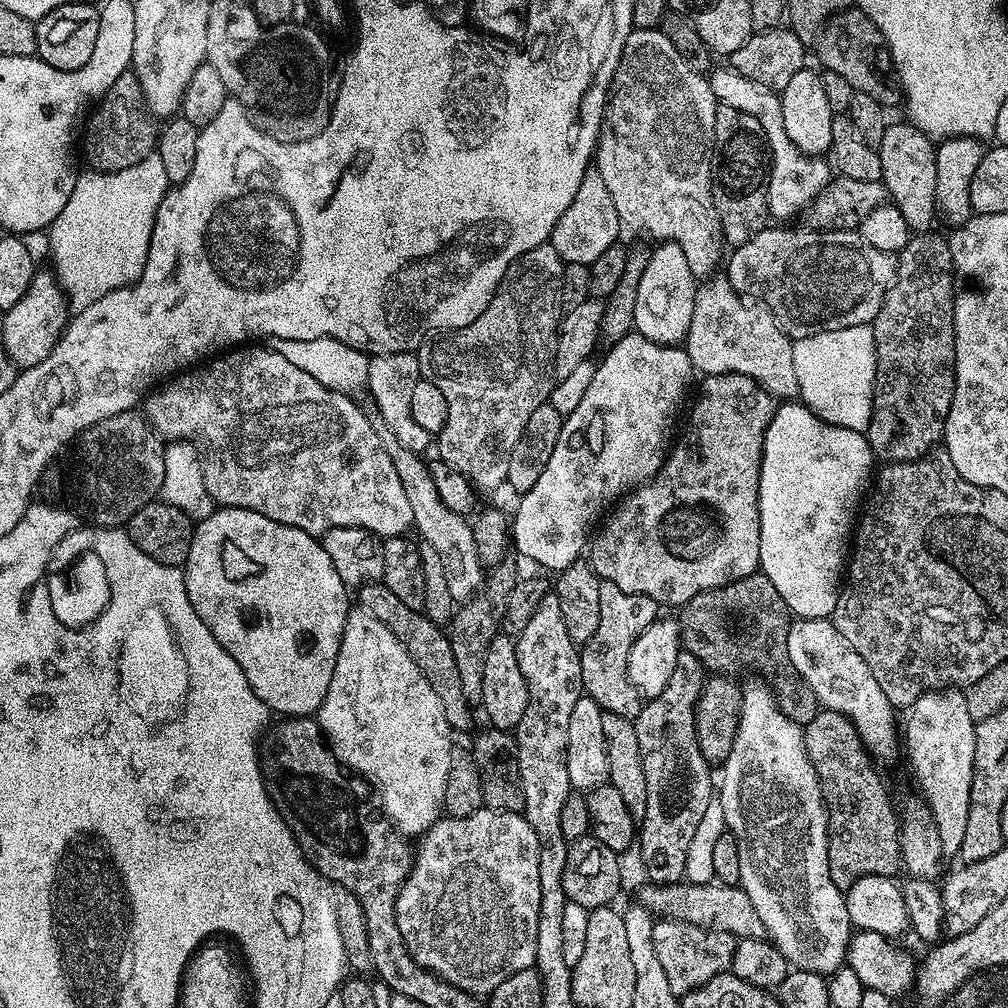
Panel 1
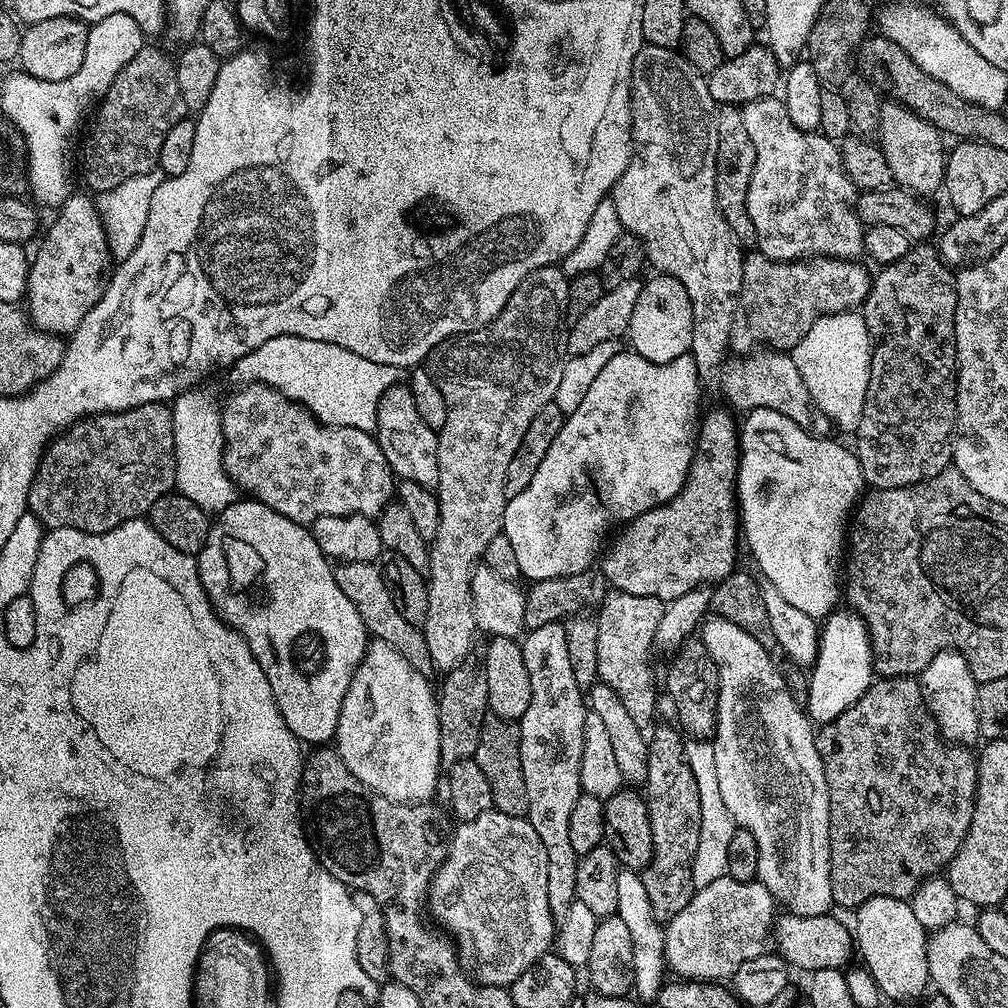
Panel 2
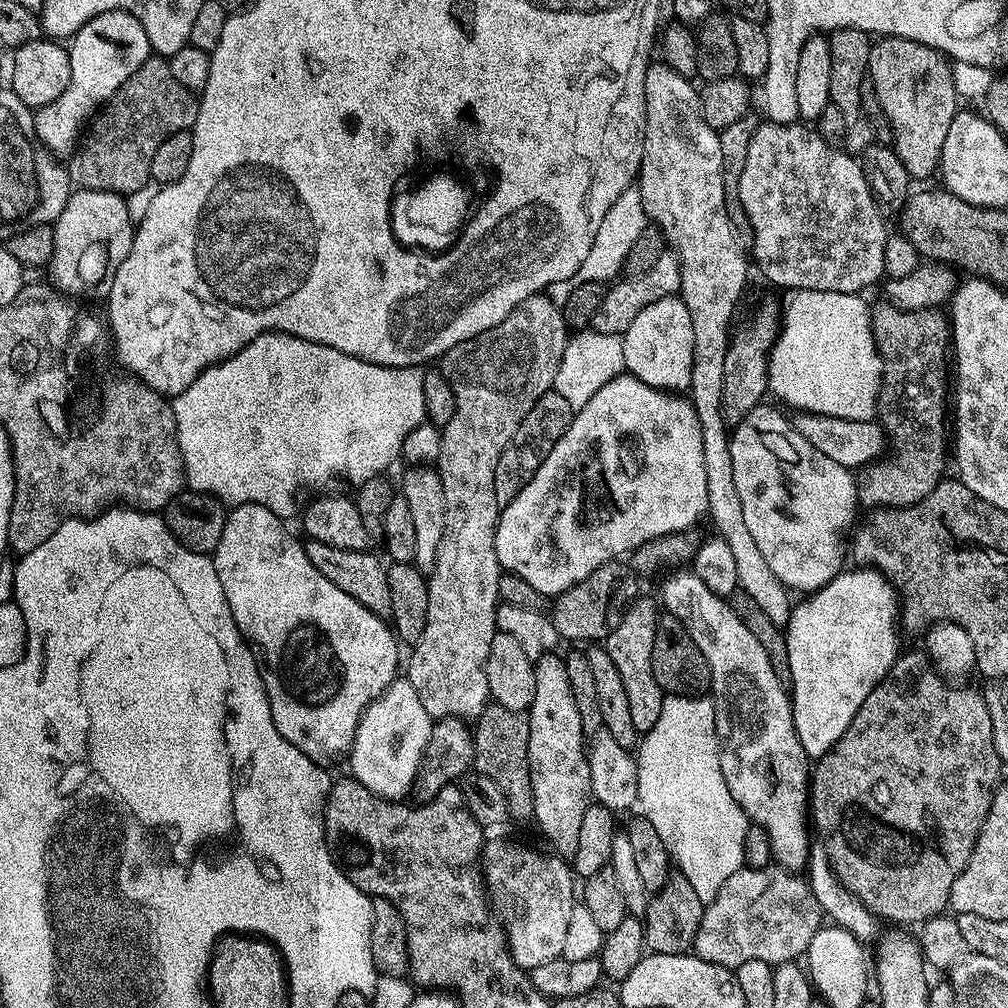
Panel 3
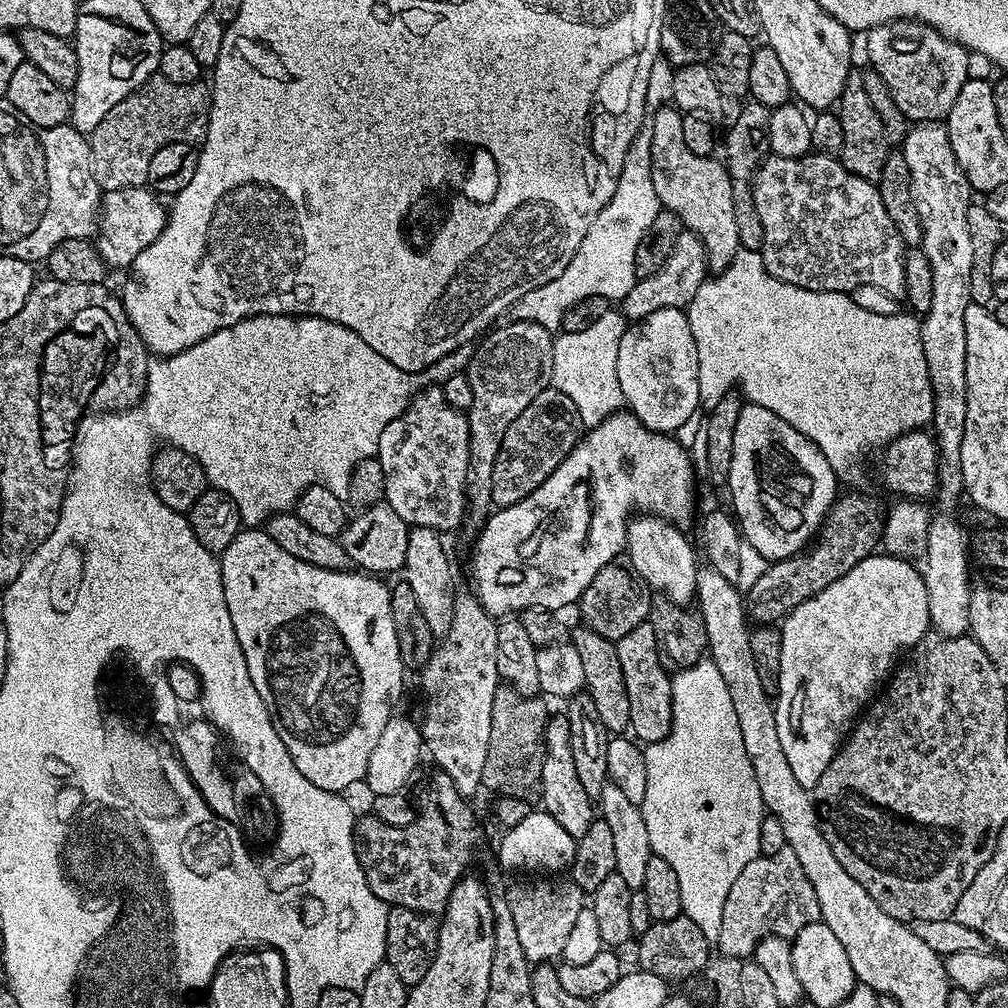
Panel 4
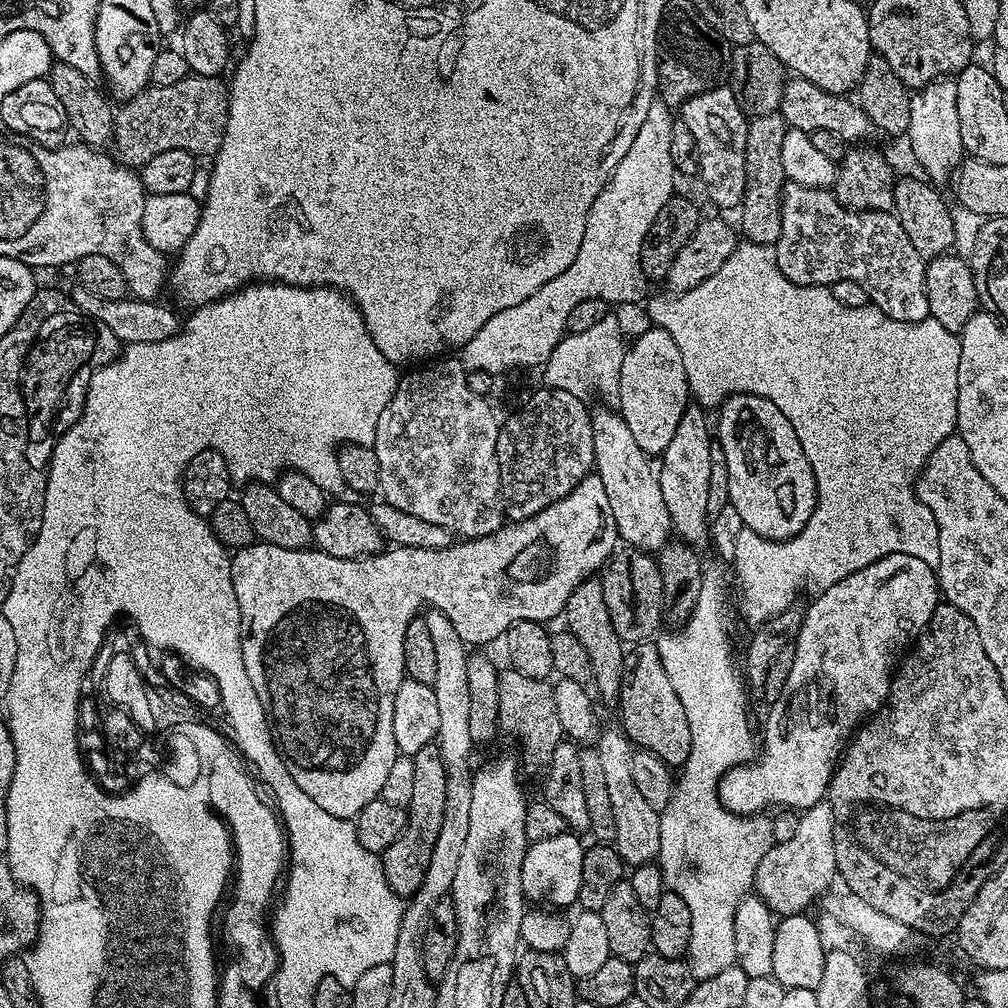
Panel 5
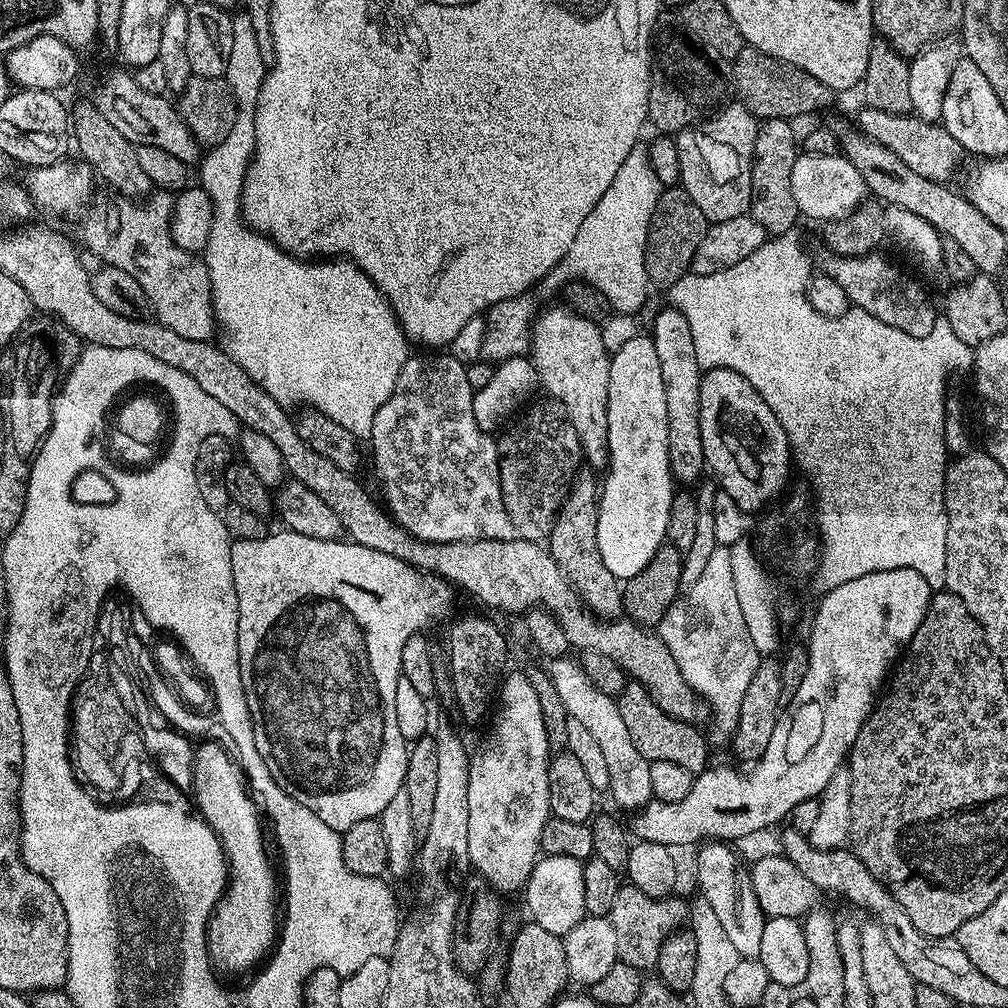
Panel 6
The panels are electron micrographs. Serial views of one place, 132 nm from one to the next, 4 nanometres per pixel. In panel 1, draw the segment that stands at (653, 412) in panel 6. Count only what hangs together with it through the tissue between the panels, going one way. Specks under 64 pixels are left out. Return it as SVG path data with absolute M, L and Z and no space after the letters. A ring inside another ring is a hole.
M657 243L649 251L648 265L638 282L638 298L634 302L635 331L655 344L679 345L687 337L690 318L694 316L697 287L697 277L692 275L682 246Z

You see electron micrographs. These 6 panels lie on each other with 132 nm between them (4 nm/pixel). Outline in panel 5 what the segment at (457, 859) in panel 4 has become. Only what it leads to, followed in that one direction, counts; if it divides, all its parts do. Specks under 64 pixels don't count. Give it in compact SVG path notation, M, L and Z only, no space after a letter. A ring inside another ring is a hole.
M425 750L412 756L414 762L414 798L408 812L408 821L402 830L402 834L398 834L398 838L394 838L394 842L390 842L390 846L382 853L386 882L401 898L411 898L422 886L422 878L426 878L426 870L430 866L430 854L434 850L434 842L438 842L438 830L442 826L442 810L446 810L446 786L450 772L439 755L432 753L431 756L430 753L431 751Z

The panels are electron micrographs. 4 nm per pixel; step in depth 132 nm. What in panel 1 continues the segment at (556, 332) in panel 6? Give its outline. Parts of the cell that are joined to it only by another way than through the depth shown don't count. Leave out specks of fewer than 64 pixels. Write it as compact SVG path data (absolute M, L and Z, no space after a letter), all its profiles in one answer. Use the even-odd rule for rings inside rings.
M751 679L743 681L734 746L724 759L724 773L718 776L718 799L724 827L738 842L738 886L750 898L754 910L758 910L767 939L788 959L789 965L828 978L845 967L848 943L854 933L844 901L845 893L834 886L834 878L830 878L828 812L824 808L814 766L806 754L803 727L782 714L767 684Z

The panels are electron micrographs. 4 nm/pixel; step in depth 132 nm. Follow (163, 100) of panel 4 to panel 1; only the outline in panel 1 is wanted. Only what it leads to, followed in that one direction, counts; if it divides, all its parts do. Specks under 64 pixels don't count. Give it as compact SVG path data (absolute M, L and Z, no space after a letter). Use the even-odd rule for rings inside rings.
M131 70L124 72L122 78L118 78L118 82L110 86L110 90L98 101L87 120L82 128L84 156L88 159L87 167L93 172L125 170L155 153L158 124L144 105L142 86L136 73Z

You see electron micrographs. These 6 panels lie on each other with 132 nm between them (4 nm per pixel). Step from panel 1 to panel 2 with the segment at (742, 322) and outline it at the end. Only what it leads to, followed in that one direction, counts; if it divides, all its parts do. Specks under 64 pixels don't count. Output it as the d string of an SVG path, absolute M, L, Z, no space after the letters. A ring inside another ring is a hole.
M756 350L739 358L728 358L720 370L719 391L724 392L725 398L729 400L727 403L733 409L741 408L741 413L747 414L756 408L778 410L778 414L786 414L790 422L802 426L806 434L831 437L834 431L832 420L826 418L826 414L822 414L822 410L818 410L810 398L810 390L806 390L798 368L794 366L791 355L784 350Z

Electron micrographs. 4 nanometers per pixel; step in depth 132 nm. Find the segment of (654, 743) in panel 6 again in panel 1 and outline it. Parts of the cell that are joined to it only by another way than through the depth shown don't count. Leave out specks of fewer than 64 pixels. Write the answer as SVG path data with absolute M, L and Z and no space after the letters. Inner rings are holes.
M601 580L598 590L598 630L594 638L580 648L580 665L585 693L598 706L610 714L635 721L642 707L642 697L630 682L627 663L630 662L630 646L638 642L638 634L658 619L658 606L654 598L642 594L630 594L618 590L614 582Z

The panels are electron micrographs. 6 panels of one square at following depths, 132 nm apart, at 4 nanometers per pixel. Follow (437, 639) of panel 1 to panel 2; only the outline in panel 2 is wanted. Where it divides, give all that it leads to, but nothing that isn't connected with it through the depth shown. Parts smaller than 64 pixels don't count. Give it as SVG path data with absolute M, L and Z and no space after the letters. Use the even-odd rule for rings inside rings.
M337 563L334 571L342 594L346 594L346 598L350 598L350 602L354 602L362 622L368 627L369 633L375 639L385 640L390 646L399 648L401 654L411 664L417 666L431 665L430 650L426 644L423 631L417 625L406 622L406 618L402 618L402 614L398 614L398 606L394 606L394 598L390 594L388 583L379 563Z

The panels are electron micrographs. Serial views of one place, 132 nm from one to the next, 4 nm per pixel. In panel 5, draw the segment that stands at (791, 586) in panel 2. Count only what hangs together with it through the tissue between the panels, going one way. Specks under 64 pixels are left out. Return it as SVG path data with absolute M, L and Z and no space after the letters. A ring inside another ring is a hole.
M734 394L728 396L722 401L718 415L720 415L720 421L715 421L714 424L714 436L718 443L722 446L724 451L724 461L726 462L726 470L728 471L728 477L730 478L730 498L729 504L734 506L734 510L738 510L738 515L742 517L745 529L753 536L761 536L766 538L769 542L773 540L791 541L792 537L799 536L800 532L807 528L810 522L810 514L814 514L814 506L816 505L816 483L814 482L814 474L810 470L810 462L808 461L808 455L802 450L802 442L794 434L794 426L790 422L786 422L786 414L782 414L782 410L778 410L778 406L774 406L774 402L770 402L766 398L762 398L758 394Z

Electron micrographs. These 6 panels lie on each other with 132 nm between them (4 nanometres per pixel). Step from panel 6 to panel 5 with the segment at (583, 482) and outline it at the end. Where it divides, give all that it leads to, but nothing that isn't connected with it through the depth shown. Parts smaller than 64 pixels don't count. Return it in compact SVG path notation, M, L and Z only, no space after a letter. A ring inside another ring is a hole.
M585 578L572 591L564 607L562 620L568 623L565 624L567 631L572 632L574 638L578 638L578 642L582 642L586 658L590 658L591 683L596 684L595 695L600 695L604 700L619 701L626 645L620 639L618 630L614 630L614 622L610 622L610 610L606 610L606 598L602 595L599 579Z

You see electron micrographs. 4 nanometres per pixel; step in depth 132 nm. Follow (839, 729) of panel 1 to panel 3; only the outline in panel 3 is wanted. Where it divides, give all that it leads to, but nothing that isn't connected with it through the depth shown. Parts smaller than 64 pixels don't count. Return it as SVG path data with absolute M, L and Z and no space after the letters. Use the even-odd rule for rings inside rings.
M905 651L893 664L883 682L874 690L870 690L858 714L854 714L850 726L846 726L846 734L842 734L842 738L834 742L834 746L825 756L815 761L810 772L810 816L814 821L815 831L816 828L820 831L819 839L823 843L829 862L832 863L834 874L839 878L840 884L846 886L846 890L850 890L850 894L854 894L858 902L862 902L862 906L872 911L873 916L881 921L889 920L892 926L919 926L927 920L933 920L948 908L950 886L954 886L954 878L958 878L966 862L970 862L970 854L982 830L982 822L986 822L994 790L1001 779L1002 767L1000 755L994 750L994 730L990 726L990 710L986 710L983 691L959 688L956 685L959 683L949 682L933 664L932 657L927 651L907 652Z

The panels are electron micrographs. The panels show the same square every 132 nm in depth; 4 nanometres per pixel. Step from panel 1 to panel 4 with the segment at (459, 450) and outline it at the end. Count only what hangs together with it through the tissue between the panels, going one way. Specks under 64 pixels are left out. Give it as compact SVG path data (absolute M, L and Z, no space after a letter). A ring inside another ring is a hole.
M512 320L507 323L493 327L475 345L476 353L466 369L468 381L474 389L474 402L470 402L466 413L472 455L467 493L470 520L476 526L483 525L493 507L492 463L494 458L498 458L498 450L510 422L518 418L518 414L522 414L522 410L526 410L526 406L530 406L530 402L534 402L534 398L538 398L538 394L542 394L542 390L552 382L551 367L554 366L555 348L553 333L534 322ZM464 594L457 595L454 602L454 614L450 622L450 630L445 636L433 647L432 657L426 662L426 666L419 673L420 688L424 691L424 724L419 725L422 737L423 747L432 755L432 760L437 765L439 771L450 774L450 782L454 782L454 786L458 786L458 794L462 794L466 798L472 798L476 791L481 791L484 779L482 778L482 766L486 766L486 750L490 750L490 714L494 710L494 694L497 688L501 687L502 681L498 674L498 630L496 629L497 621L490 615L484 607L480 605L480 601L475 595Z

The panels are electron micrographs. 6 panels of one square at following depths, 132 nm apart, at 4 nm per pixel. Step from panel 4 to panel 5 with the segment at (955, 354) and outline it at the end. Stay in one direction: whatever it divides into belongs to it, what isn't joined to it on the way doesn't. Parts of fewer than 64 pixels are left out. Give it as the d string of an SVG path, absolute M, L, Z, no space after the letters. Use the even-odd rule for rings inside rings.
M941 78L912 92L906 143L912 147L913 158L920 163L920 168L925 173L920 172L933 185L943 186L947 180L949 183L950 177L966 156L962 126L958 126L958 86L955 79Z

